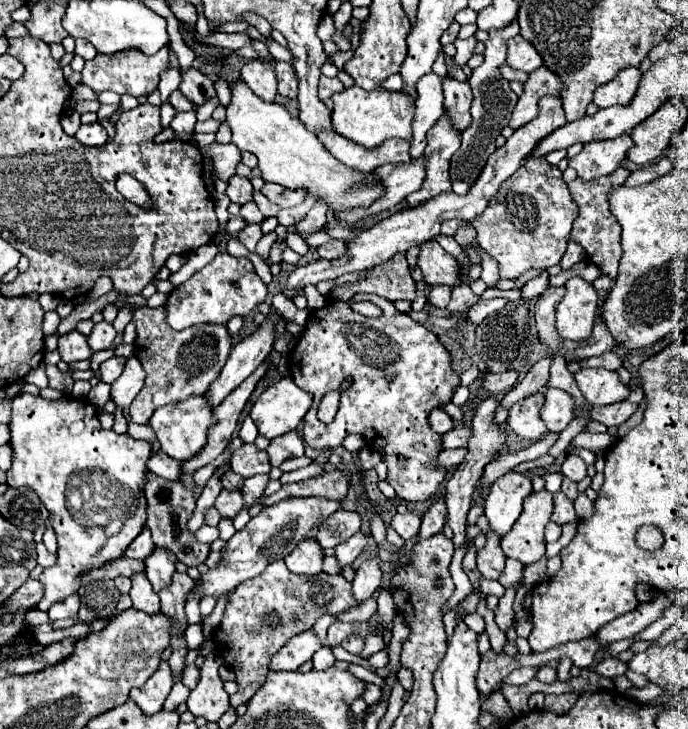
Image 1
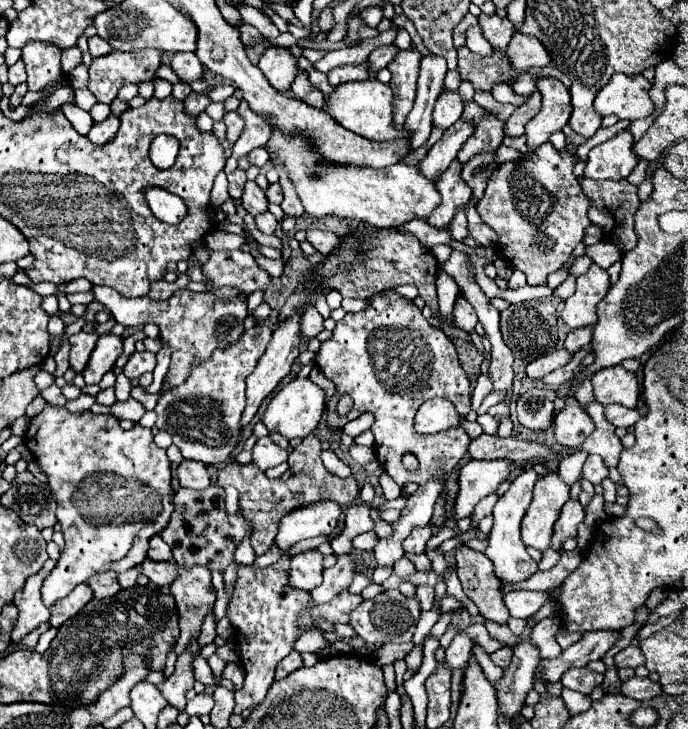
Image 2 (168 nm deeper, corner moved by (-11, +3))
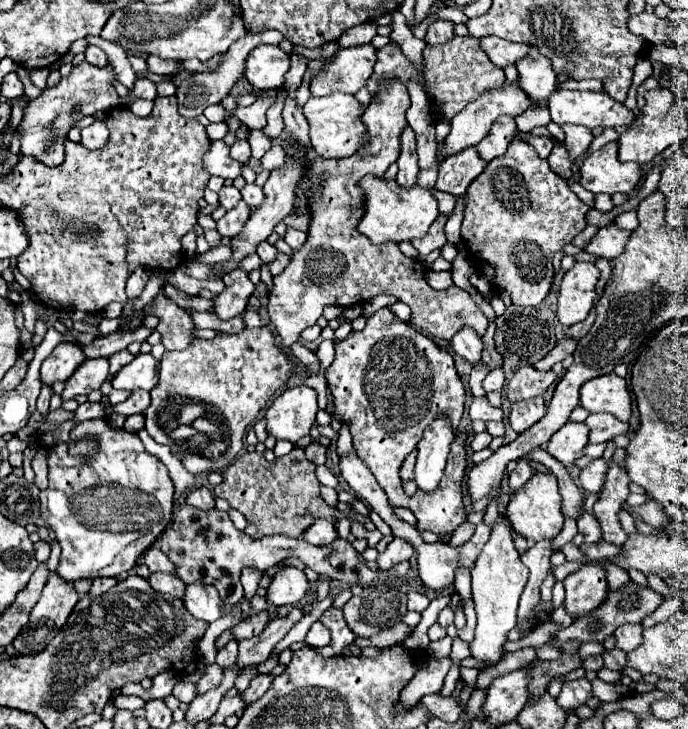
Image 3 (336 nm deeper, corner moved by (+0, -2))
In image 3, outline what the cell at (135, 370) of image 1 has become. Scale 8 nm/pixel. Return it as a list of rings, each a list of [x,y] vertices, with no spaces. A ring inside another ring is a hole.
[[[132,390],[126,402],[112,406],[112,414],[124,414],[124,416],[142,414],[148,408],[148,402],[150,402],[150,394],[146,390]]]

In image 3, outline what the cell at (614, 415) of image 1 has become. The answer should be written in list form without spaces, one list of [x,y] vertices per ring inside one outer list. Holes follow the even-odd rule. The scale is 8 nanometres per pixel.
[[[590,414],[586,426],[590,430],[590,442],[606,442],[628,430],[628,424],[620,422],[612,414]]]

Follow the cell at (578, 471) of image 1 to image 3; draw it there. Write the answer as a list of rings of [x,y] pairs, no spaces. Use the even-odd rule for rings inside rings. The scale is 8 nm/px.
[[[598,458],[592,460],[582,472],[580,472],[580,486],[586,492],[600,492],[604,486],[604,470],[606,470],[606,460]]]

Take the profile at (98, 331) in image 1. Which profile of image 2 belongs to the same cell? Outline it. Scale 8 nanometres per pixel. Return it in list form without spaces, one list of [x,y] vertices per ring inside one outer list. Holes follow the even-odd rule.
[[[101,335],[97,341],[97,347],[93,349],[89,363],[83,371],[83,381],[87,385],[95,385],[101,381],[101,377],[113,369],[117,357],[123,353],[123,339],[115,335]]]

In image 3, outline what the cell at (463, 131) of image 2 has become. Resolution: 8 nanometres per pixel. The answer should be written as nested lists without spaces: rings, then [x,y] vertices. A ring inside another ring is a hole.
[[[504,84],[502,90],[494,90],[494,92],[488,92],[488,94],[482,94],[476,102],[470,102],[462,112],[458,112],[454,118],[452,118],[452,130],[450,134],[444,138],[444,142],[438,144],[436,148],[436,154],[438,156],[450,156],[450,154],[456,154],[468,146],[474,146],[478,144],[488,132],[490,132],[490,126],[496,122],[498,116],[502,114],[510,114],[510,116],[518,116],[522,114],[526,108],[530,108],[532,102],[528,100],[528,96],[520,90],[518,84]]]

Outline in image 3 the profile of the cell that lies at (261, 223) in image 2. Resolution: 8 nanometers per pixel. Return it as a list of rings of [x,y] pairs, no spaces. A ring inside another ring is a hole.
[[[266,240],[260,242],[260,246],[256,248],[256,252],[258,252],[258,256],[262,258],[262,262],[272,262],[272,260],[276,258],[276,254],[278,254],[278,250],[276,250],[272,244],[268,244]]]

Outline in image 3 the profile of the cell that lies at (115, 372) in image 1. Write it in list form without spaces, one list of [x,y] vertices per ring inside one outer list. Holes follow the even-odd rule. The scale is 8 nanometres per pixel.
[[[138,354],[134,360],[126,366],[122,366],[120,372],[114,374],[112,386],[122,390],[152,390],[158,382],[158,360],[152,354]]]

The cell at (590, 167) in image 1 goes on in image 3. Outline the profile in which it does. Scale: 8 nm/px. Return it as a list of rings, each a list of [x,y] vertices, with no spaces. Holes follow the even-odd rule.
[[[608,142],[598,152],[590,154],[580,170],[580,184],[598,194],[614,194],[614,192],[632,192],[642,176],[640,166],[636,162],[622,164],[618,160],[618,142]]]

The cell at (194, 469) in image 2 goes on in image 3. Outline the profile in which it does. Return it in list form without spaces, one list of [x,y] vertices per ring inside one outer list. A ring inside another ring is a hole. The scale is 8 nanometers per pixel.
[[[196,486],[196,488],[192,488],[192,490],[186,494],[186,502],[192,504],[192,506],[196,506],[196,508],[202,508],[202,510],[214,508],[212,492],[210,492],[206,486]]]

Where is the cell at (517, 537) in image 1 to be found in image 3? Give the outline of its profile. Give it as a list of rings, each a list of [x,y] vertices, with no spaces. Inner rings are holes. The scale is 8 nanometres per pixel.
[[[536,472],[508,502],[508,520],[520,536],[524,536],[528,542],[540,542],[544,538],[554,538],[562,530],[562,498],[558,494],[558,482],[554,474],[540,474]]]

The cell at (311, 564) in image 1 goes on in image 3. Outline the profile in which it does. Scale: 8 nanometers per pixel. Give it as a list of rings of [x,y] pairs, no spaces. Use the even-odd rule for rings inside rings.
[[[286,566],[274,574],[272,584],[268,586],[266,598],[274,606],[296,604],[306,596],[306,590],[308,590],[308,578],[306,578],[304,570]]]

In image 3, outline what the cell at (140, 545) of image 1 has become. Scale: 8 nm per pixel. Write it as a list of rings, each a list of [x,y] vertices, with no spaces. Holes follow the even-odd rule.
[[[152,546],[144,552],[142,562],[148,566],[150,572],[174,572],[172,562],[168,562],[168,556],[162,554],[162,550],[158,546]]]

